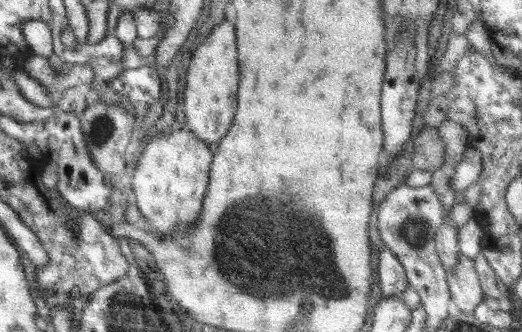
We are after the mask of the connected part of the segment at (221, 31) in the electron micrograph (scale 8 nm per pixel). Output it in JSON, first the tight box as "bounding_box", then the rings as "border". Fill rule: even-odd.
{"bounding_box":[185,21,239,148],"border":[[[221,21],[203,39],[199,49],[191,56],[186,73],[185,107],[186,129],[193,132],[201,141],[214,148],[229,131],[235,117],[239,87],[239,65],[237,65],[237,41],[235,27],[229,21]]]}

